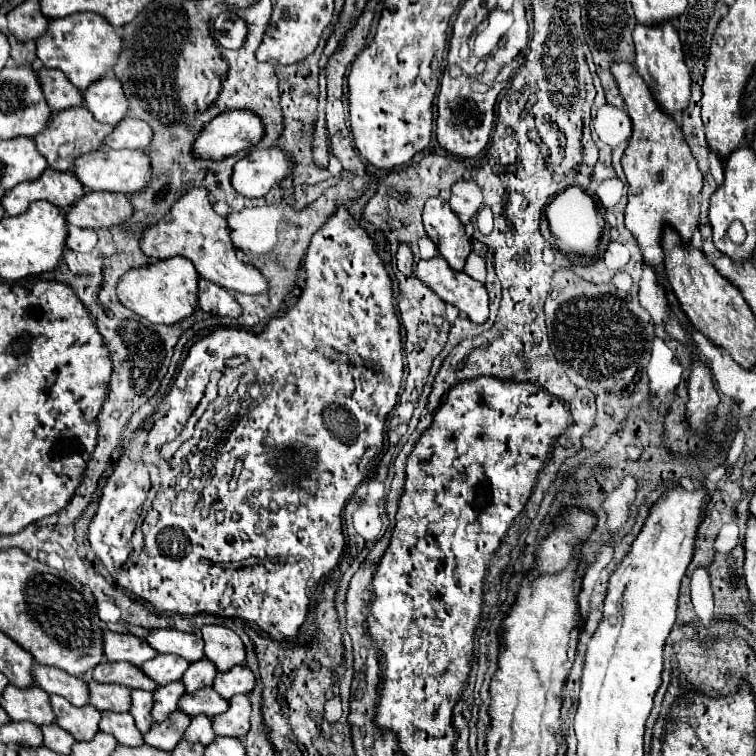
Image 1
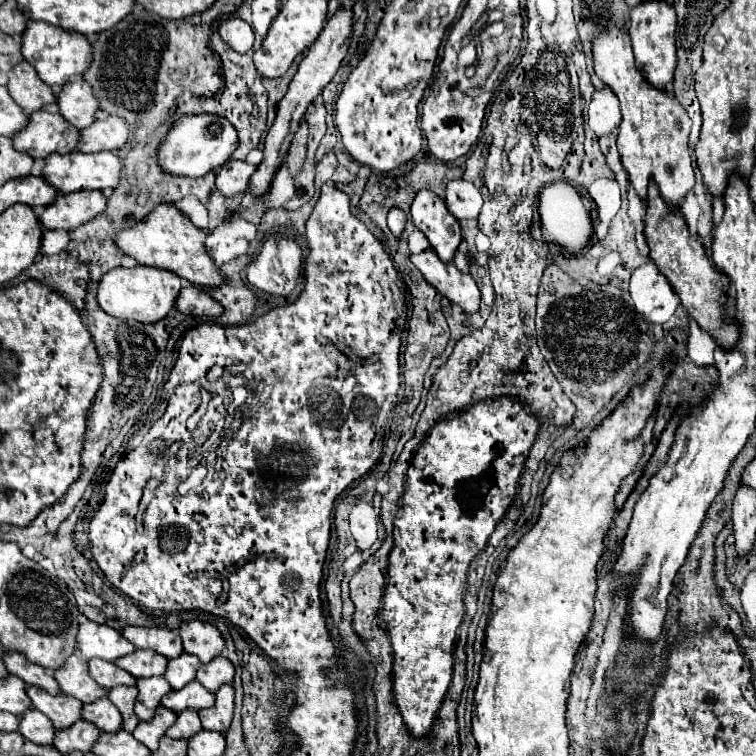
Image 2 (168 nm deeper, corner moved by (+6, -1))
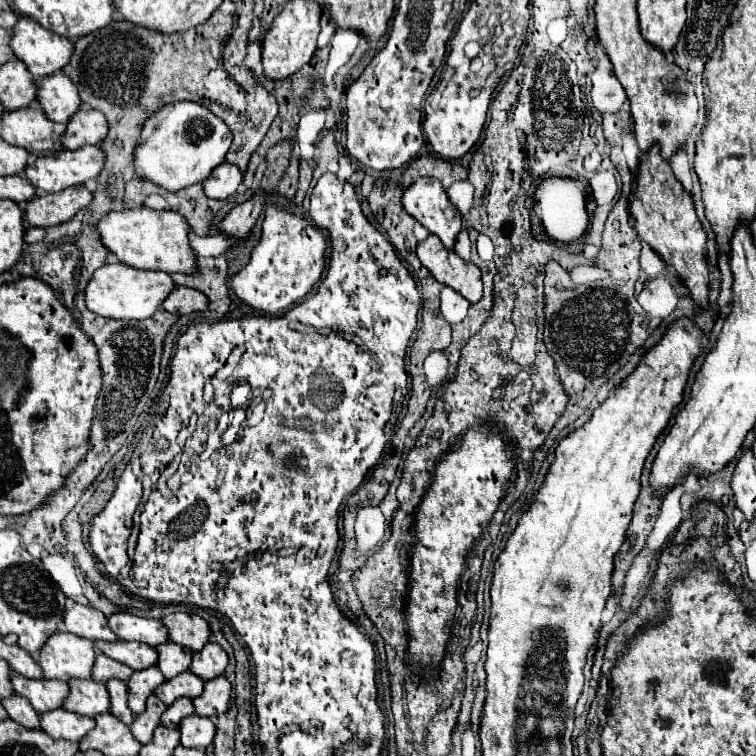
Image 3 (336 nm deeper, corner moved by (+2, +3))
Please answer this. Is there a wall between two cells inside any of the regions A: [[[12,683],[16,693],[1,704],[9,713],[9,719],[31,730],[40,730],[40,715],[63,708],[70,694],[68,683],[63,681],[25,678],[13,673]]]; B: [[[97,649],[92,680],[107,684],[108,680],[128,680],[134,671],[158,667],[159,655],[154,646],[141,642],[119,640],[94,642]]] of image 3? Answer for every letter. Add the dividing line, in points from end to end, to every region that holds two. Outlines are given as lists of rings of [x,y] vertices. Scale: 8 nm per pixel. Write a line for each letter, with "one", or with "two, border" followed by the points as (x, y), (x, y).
A: two, border (15, 693), (22, 695), (39, 715)
B: two, border (97, 652), (105, 653), (125, 663), (133, 671)

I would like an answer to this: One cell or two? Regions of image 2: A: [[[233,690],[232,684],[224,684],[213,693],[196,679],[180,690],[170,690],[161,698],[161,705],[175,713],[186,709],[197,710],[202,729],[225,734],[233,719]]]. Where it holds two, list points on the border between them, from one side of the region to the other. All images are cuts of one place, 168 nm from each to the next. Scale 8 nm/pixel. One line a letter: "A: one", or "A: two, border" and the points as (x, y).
A: two, border (214, 693), (212, 704), (209, 707), (197, 710)

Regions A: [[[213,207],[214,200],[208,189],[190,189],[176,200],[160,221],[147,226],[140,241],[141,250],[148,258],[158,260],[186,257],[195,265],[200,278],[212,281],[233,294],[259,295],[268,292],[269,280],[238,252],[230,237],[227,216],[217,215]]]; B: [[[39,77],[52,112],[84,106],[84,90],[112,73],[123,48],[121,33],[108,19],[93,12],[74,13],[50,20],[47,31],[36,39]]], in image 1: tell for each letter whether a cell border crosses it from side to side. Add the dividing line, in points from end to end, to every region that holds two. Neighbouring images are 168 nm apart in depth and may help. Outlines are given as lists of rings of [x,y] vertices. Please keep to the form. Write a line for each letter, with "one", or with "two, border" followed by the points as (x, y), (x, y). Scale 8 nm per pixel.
A: one
B: two, border (39, 65), (59, 69), (83, 92)

